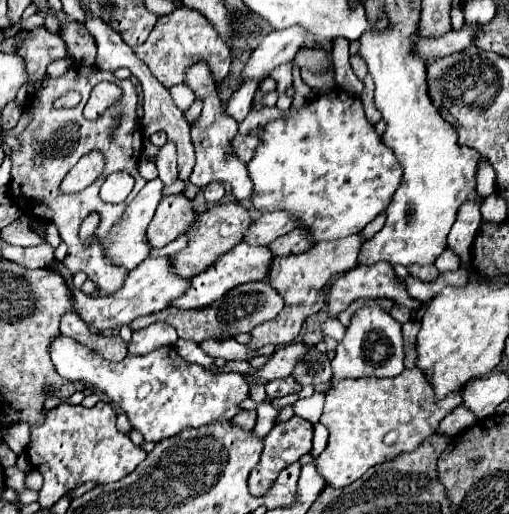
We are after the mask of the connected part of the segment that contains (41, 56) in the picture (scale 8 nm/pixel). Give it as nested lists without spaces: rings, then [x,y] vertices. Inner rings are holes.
[[[41,26],[41,28],[33,28],[21,40],[17,54],[25,56],[29,64],[29,82],[35,82],[45,74],[51,62],[67,56],[67,44],[59,34],[49,32]]]

